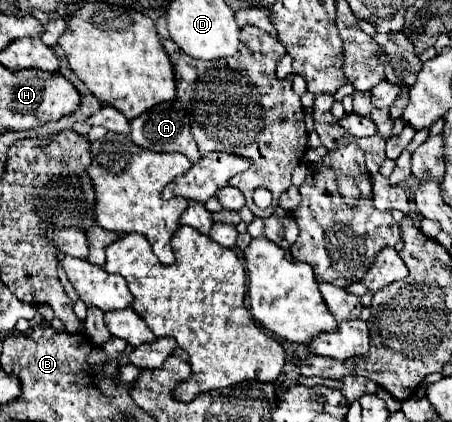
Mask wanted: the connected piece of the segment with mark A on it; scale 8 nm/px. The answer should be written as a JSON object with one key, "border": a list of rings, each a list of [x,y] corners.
{"border":[[[176,100],[157,104],[151,110],[137,116],[131,122],[131,140],[133,140],[133,144],[137,144],[139,148],[145,148],[145,150],[179,152],[179,154],[187,156],[191,162],[197,162],[201,158],[199,150],[197,150],[197,144],[193,140],[191,128],[189,128],[189,116],[183,110],[183,106]]]}

